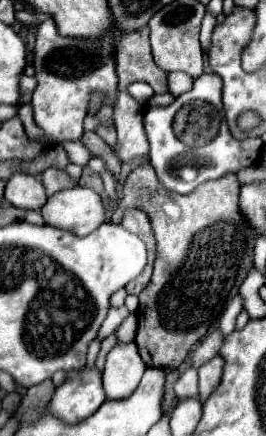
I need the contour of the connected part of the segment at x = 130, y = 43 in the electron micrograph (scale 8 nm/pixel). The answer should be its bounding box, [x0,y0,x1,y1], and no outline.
[116,27,168,93]

